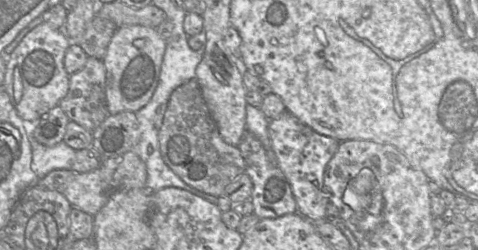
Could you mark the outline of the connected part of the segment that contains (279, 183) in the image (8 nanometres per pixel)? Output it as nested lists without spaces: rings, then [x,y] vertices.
[[[245,132],[237,147],[239,148],[246,164],[245,174],[250,177],[253,184],[250,198],[254,208],[253,214],[258,216],[261,220],[264,218],[277,218],[287,214],[296,213],[297,205],[291,185],[273,159],[271,142],[270,150],[267,151],[253,134]]]

